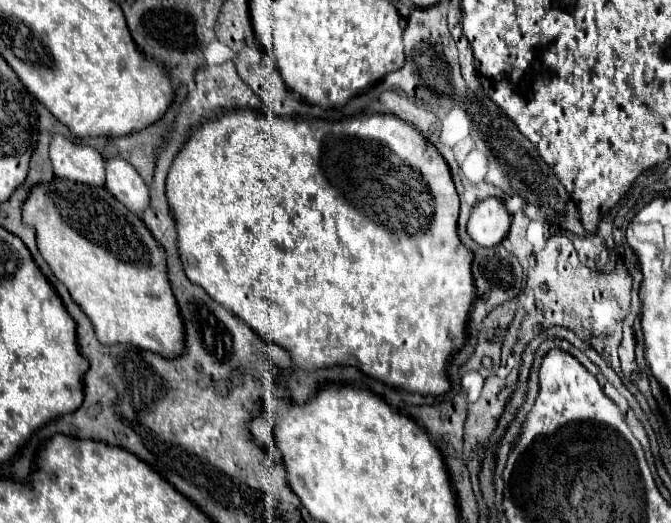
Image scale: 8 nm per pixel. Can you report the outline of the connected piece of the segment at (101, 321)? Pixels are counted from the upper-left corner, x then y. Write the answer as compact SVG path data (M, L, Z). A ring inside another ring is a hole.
M53 179L31 187L21 205L21 219L35 229L37 247L57 279L69 289L71 299L91 319L97 339L105 345L131 343L163 357L177 357L183 349L183 321L171 285L167 281L165 255L145 223L119 203L105 187L81 185L75 181Z

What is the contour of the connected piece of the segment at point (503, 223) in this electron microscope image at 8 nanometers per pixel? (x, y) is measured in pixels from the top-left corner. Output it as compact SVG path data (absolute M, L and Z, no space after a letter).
M489 197L479 201L467 221L469 237L481 247L495 247L503 241L511 225L509 211L501 199Z

